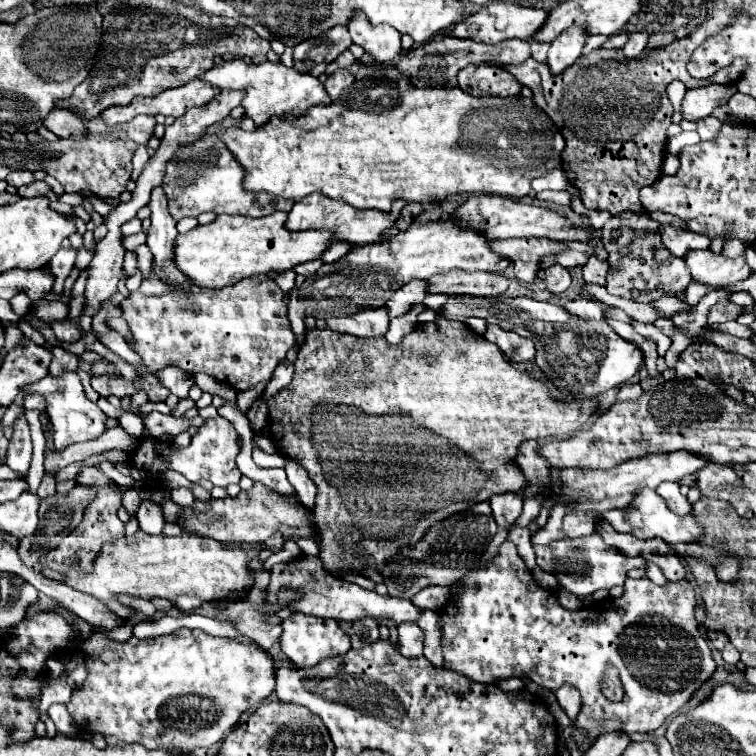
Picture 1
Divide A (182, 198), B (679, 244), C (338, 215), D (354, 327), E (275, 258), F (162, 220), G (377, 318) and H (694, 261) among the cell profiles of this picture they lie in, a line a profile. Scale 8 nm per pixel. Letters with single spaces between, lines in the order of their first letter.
A
B
C
D G
E
F
H

